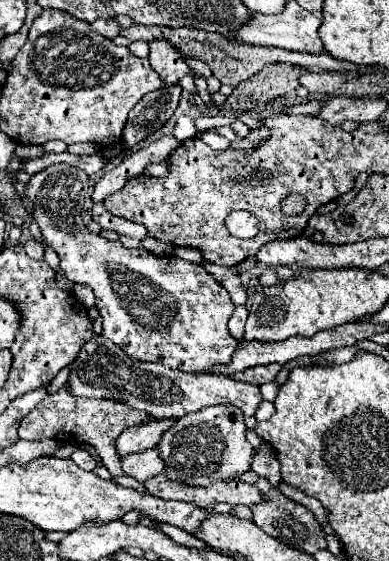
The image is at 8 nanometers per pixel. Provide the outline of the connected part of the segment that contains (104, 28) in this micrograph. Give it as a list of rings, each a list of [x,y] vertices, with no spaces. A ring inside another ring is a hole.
[[[97,19],[91,23],[91,31],[101,33],[107,39],[115,39],[119,35],[119,23],[115,19]]]

